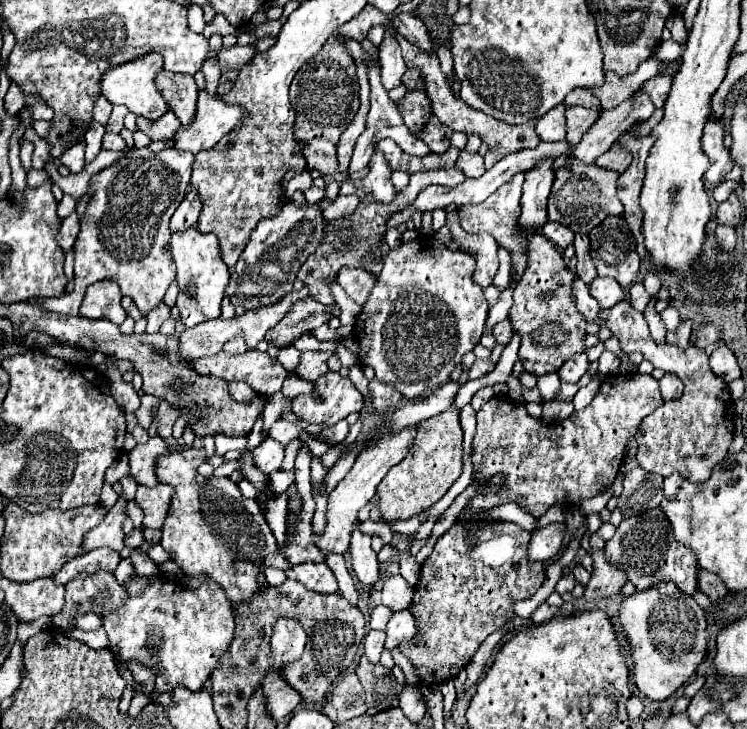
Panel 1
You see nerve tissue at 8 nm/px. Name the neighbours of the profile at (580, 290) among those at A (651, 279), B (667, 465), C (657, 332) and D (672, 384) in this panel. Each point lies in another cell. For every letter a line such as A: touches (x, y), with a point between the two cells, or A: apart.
A: apart
B: touches (602, 318)
C: apart
D: apart

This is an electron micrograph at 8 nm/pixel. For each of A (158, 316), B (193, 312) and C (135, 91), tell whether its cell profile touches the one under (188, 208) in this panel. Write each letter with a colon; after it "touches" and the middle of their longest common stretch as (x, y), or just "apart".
A: apart
B: touches (185, 228)
C: apart

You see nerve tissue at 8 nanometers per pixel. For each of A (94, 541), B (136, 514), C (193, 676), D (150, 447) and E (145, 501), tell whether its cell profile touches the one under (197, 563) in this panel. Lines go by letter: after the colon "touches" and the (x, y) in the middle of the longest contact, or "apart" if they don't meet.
A: apart
B: apart
C: touches (222, 588)
D: touches (157, 464)
E: touches (170, 503)

